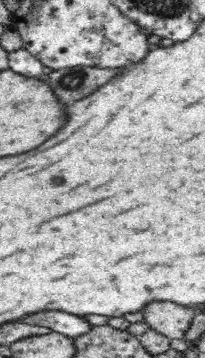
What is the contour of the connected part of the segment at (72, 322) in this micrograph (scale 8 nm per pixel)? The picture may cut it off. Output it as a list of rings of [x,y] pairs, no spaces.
[[[36,312],[34,316],[24,316],[24,320],[28,320],[34,326],[50,328],[58,334],[68,336],[68,338],[76,338],[76,336],[80,336],[92,328],[80,316],[74,316],[68,312]]]

